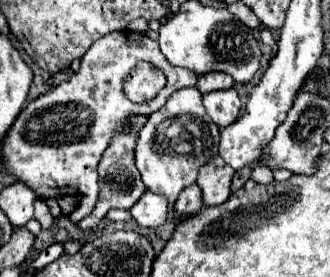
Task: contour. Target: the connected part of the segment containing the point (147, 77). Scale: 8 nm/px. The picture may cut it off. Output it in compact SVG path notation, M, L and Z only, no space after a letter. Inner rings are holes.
M141 63L133 73L131 81L125 83L125 95L129 95L133 101L149 101L157 95L159 89L165 85L165 75L159 69L149 67L149 63Z

